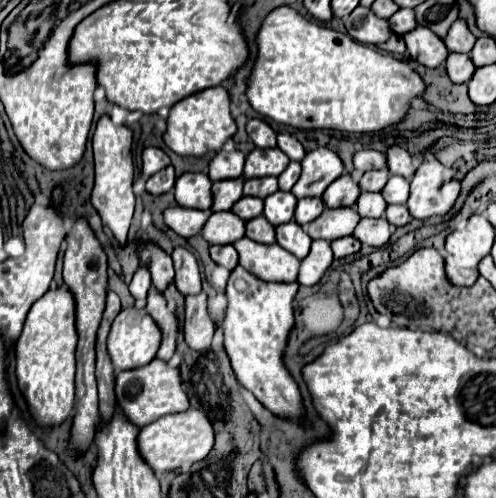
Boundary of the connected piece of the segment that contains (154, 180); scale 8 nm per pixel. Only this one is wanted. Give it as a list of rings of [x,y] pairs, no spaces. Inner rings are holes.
[[[167,166],[147,180],[147,192],[159,196],[159,194],[169,192],[173,188],[173,184],[175,184],[175,170],[173,170],[173,166]]]

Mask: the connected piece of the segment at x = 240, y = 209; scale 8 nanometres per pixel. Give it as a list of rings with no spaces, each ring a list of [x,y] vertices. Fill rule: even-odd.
[[[243,196],[243,198],[235,204],[233,212],[235,212],[239,218],[243,218],[243,220],[253,220],[253,218],[257,218],[257,216],[263,214],[263,200]]]

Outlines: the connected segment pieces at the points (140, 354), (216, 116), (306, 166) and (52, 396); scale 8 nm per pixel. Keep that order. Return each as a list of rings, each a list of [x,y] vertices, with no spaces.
[[[125,308],[115,318],[107,348],[115,370],[131,370],[149,364],[161,346],[161,328],[147,310]]]
[[[221,86],[207,88],[177,102],[167,118],[167,132],[163,136],[165,144],[179,156],[203,156],[207,152],[219,152],[223,144],[237,132],[237,124],[231,116],[229,106],[229,94]]]
[[[315,148],[307,152],[305,158],[301,160],[301,166],[303,166],[301,178],[291,190],[297,198],[307,198],[307,196],[321,198],[325,188],[333,180],[337,180],[345,170],[341,158],[329,148]]]
[[[67,286],[49,290],[31,306],[15,346],[19,390],[23,392],[35,422],[41,426],[55,426],[69,418],[75,400],[75,298],[67,290]]]

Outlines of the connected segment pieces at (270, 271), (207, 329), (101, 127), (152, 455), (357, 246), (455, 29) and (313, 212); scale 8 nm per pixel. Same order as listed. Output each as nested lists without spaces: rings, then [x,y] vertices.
[[[249,238],[237,240],[239,264],[263,282],[297,282],[301,262],[279,244],[259,244]]]
[[[205,292],[185,298],[183,332],[185,332],[185,342],[189,344],[189,348],[203,350],[203,348],[211,346],[215,324],[207,310],[207,294]]]
[[[105,114],[99,118],[95,134],[93,134],[93,152],[95,152],[95,188],[91,194],[91,202],[99,212],[105,226],[111,228],[115,238],[121,246],[127,242],[127,232],[131,226],[133,210],[135,210],[135,194],[133,194],[133,180],[135,180],[135,166],[131,156],[133,144],[133,130],[129,126],[115,126],[111,118]]]
[[[189,408],[179,414],[167,414],[149,426],[143,426],[137,440],[139,440],[139,452],[149,462],[149,466],[159,474],[159,472],[175,470],[187,462],[195,464],[203,460],[215,444],[215,432],[213,432],[213,424],[209,422],[203,410]]]
[[[347,236],[343,240],[335,240],[331,242],[331,248],[335,252],[335,258],[345,258],[351,254],[357,254],[361,250],[361,242],[355,240],[355,236]]]
[[[455,20],[453,26],[449,28],[449,34],[443,38],[449,52],[471,52],[475,44],[475,36],[469,32],[465,20]]]
[[[299,200],[297,210],[295,210],[295,222],[305,226],[305,224],[313,222],[315,218],[319,218],[323,210],[325,210],[323,200]]]

